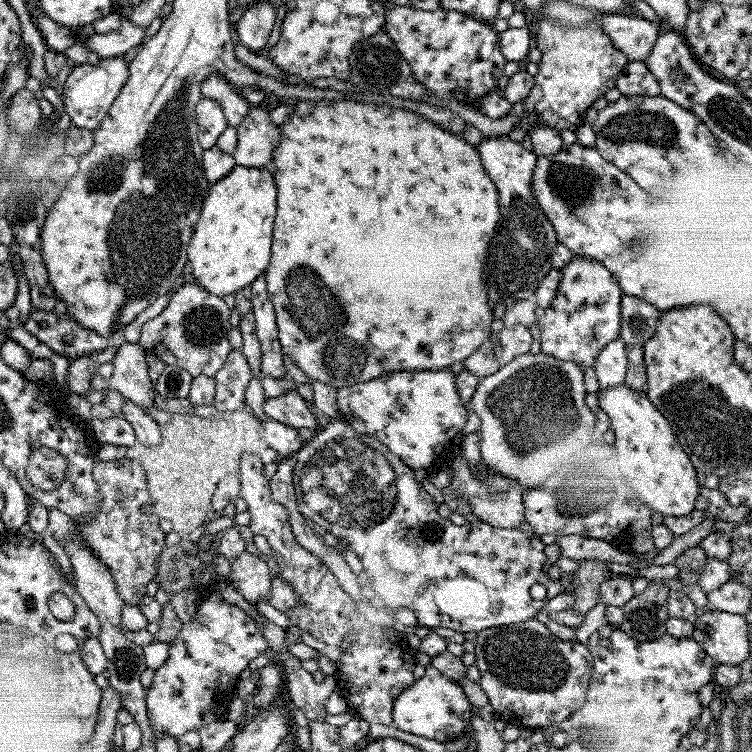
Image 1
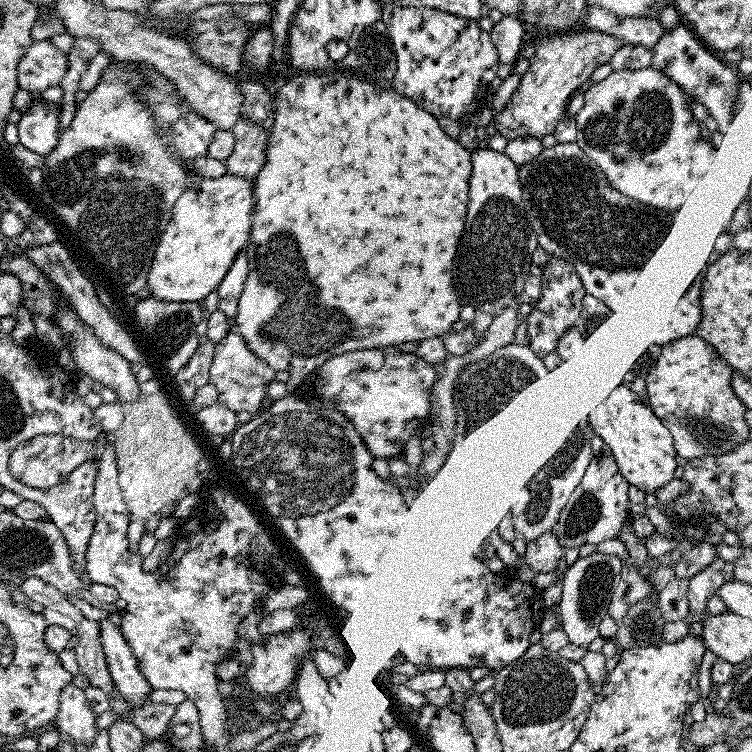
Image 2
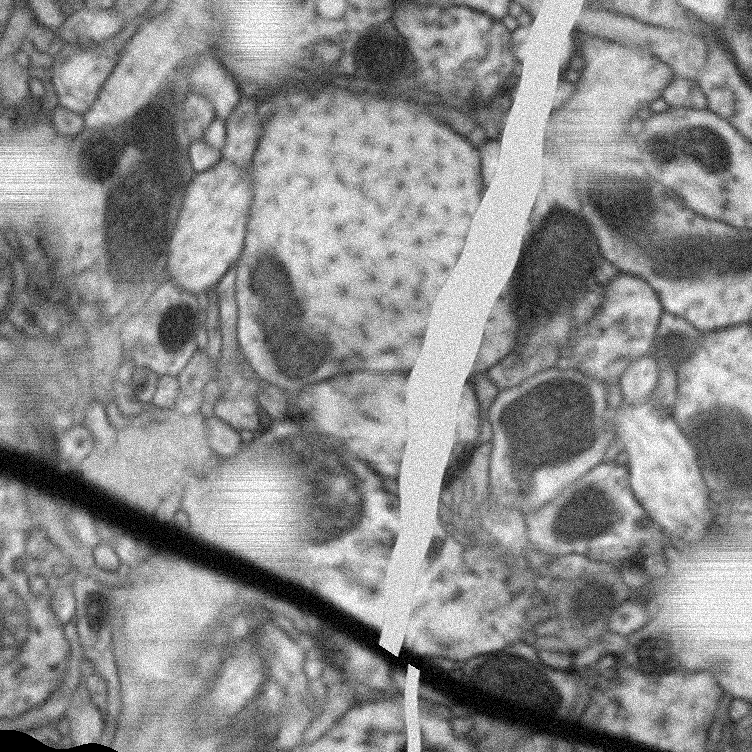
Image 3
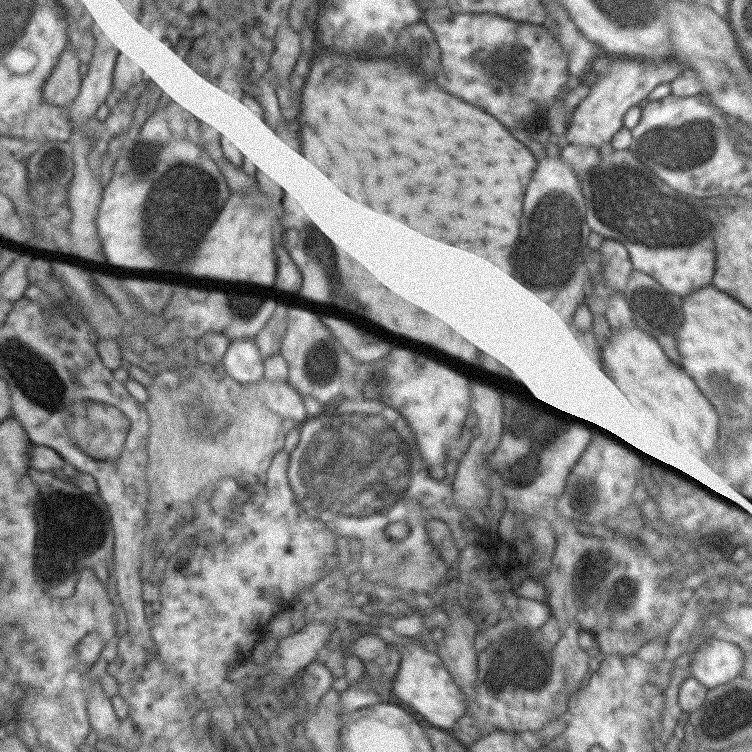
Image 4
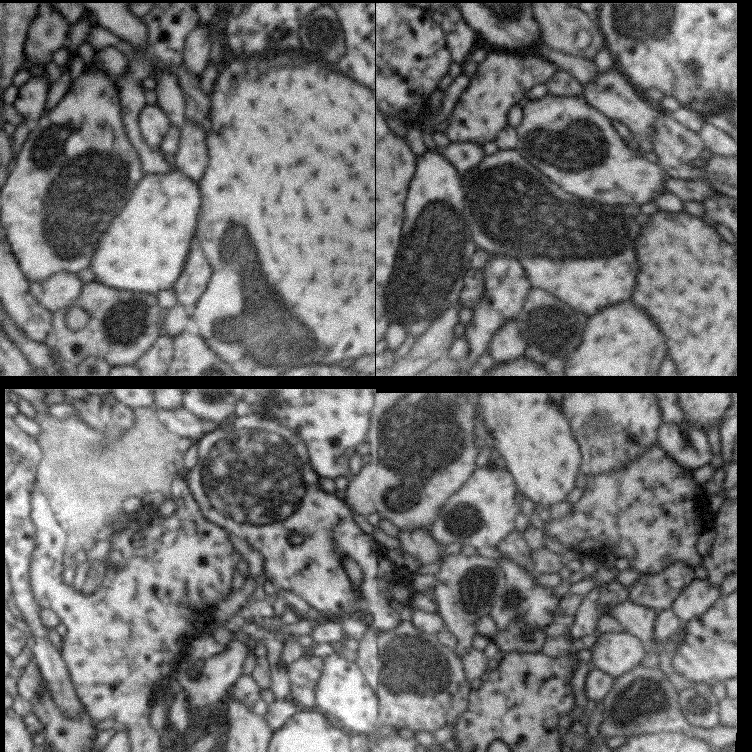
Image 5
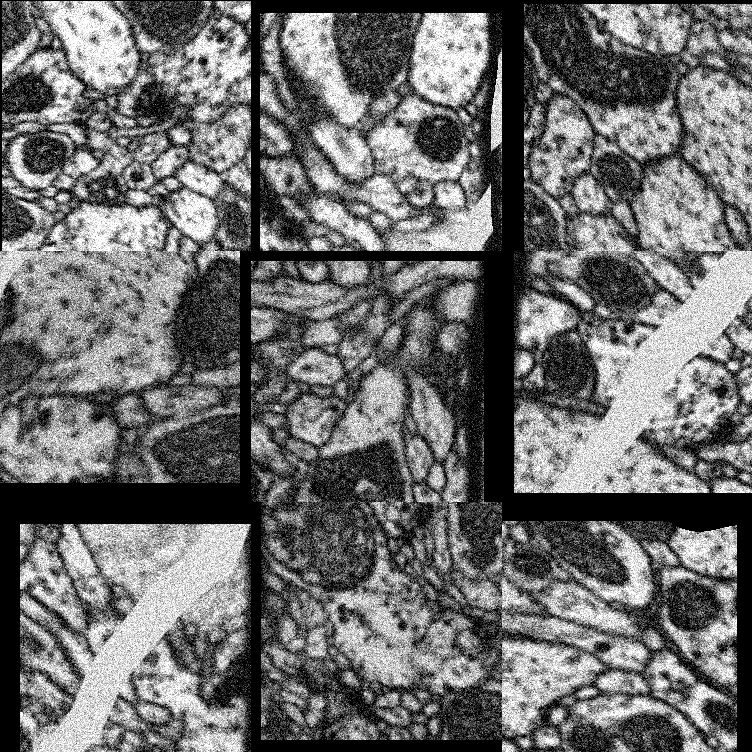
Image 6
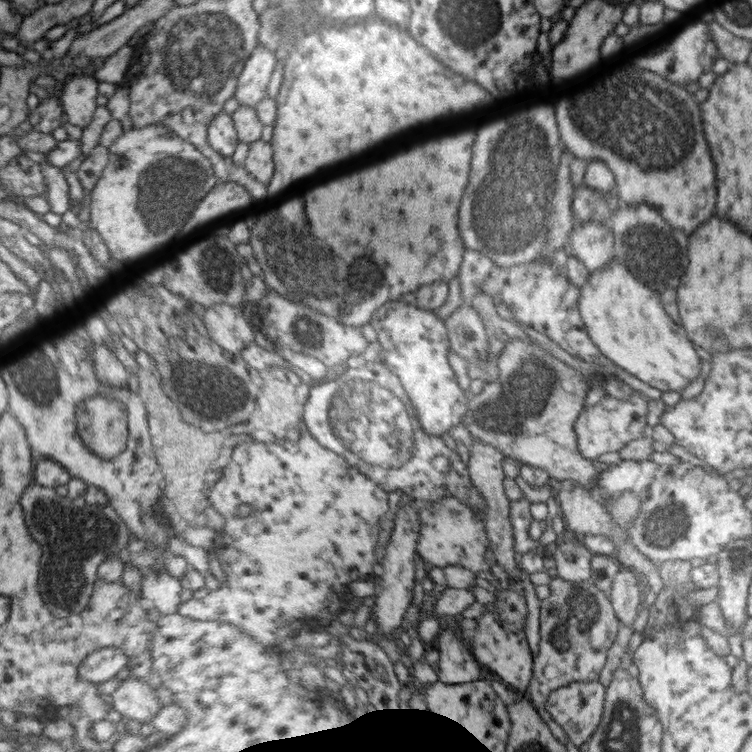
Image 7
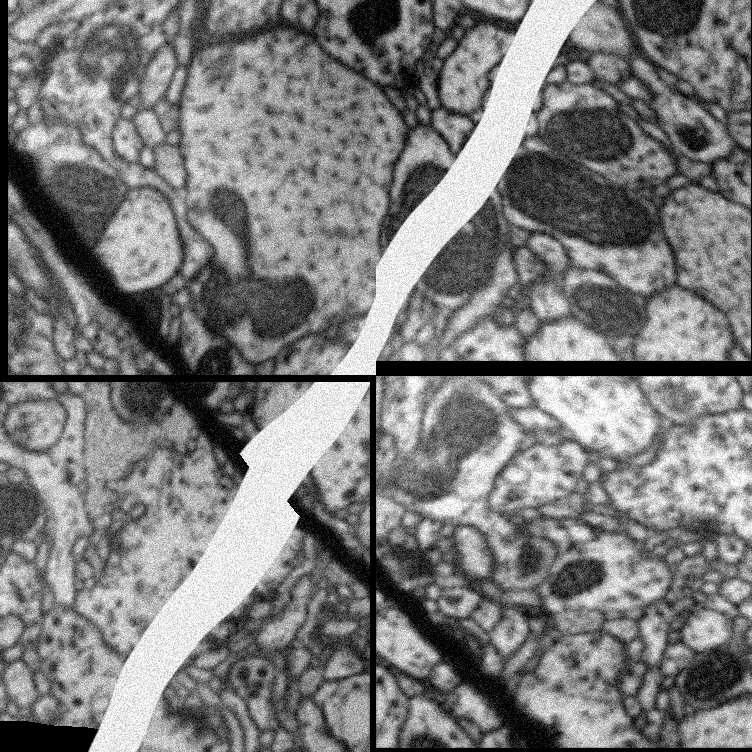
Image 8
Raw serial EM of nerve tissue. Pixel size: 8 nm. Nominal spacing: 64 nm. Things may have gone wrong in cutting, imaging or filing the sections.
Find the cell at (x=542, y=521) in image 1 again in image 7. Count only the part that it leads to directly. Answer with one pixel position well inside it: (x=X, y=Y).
(x=604, y=428)

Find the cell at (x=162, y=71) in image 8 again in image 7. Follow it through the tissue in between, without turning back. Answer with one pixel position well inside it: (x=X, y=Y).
(x=252, y=88)

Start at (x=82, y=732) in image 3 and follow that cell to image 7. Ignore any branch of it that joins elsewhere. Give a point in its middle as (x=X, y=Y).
(x=133, y=699)

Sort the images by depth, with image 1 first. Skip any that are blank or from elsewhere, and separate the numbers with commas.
1, 3, 6, 2, 5, 4, 8, 7

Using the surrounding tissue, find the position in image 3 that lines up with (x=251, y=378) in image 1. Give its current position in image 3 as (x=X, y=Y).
(x=207, y=378)

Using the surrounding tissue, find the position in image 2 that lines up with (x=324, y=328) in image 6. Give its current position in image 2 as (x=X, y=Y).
(x=57, y=19)

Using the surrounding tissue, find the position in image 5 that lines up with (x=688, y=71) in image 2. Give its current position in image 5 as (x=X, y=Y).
(x=617, y=105)

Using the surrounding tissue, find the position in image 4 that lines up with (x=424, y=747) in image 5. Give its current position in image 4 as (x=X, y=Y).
(x=526, y=746)

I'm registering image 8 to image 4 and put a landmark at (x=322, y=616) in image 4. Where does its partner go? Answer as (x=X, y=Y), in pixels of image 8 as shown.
(x=295, y=603)

